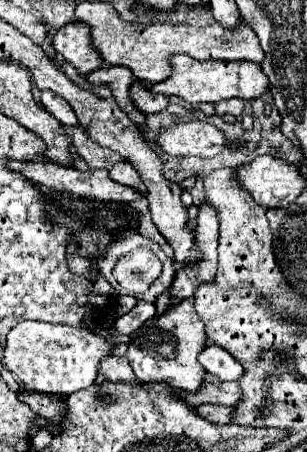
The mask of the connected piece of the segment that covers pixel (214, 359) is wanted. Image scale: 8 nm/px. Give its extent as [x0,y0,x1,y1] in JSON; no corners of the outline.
[201,344,245,380]

